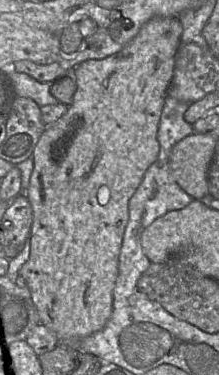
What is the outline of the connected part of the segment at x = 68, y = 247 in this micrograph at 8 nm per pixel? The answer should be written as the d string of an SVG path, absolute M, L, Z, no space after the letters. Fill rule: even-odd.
M156 17L142 26L138 34L121 51L104 59L86 60L71 72L76 82L76 92L67 112L57 121L45 125L33 150L33 170L29 187L26 190L32 210L30 255L20 267L18 273L26 280L31 299L38 311L41 324L54 332L60 343L77 341L105 327L113 312L113 290L119 272L119 254L123 234L129 219L129 200L137 190L147 169L153 164L159 153L157 141L158 124L168 88L173 78L175 56L181 44L182 24L179 17Z

